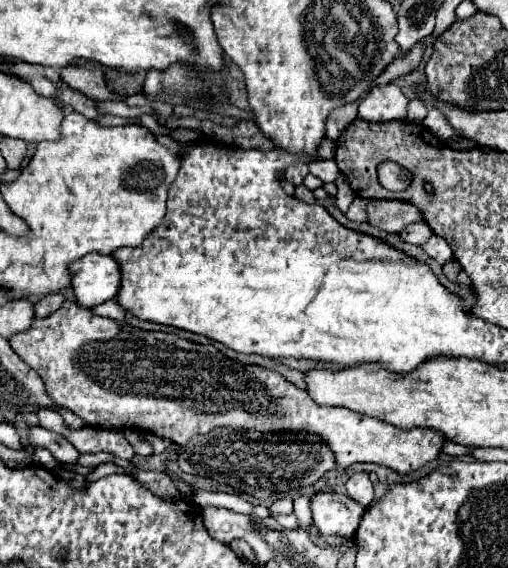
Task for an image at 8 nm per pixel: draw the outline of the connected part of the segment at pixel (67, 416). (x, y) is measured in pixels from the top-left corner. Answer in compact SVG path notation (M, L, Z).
M54 408L53 411L58 412L71 430L78 430L84 426L84 421L66 408Z

